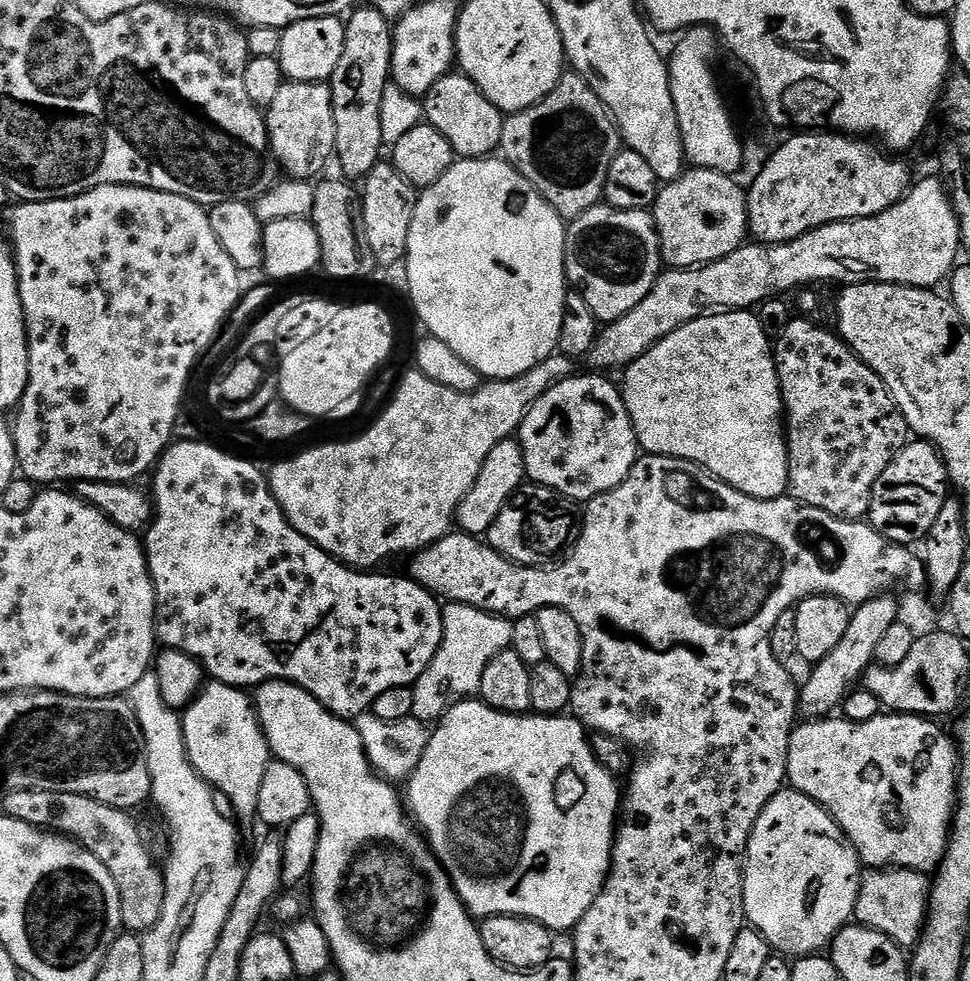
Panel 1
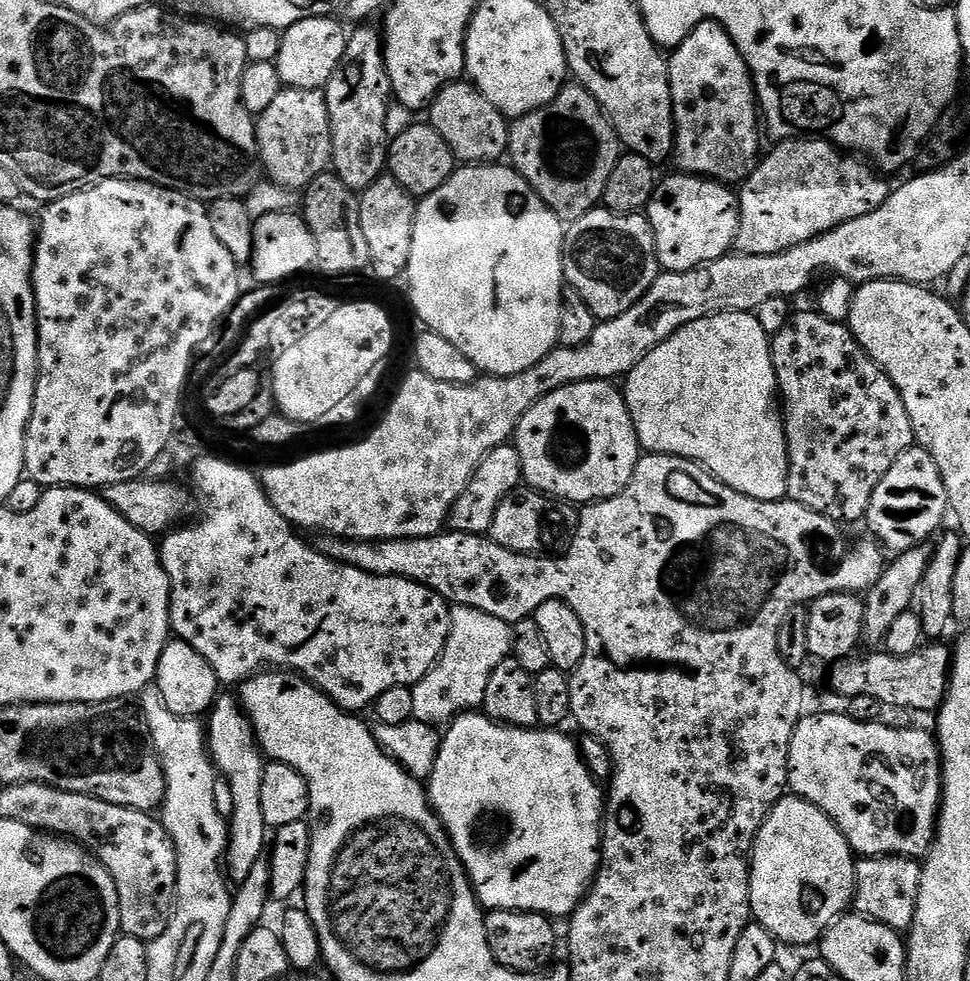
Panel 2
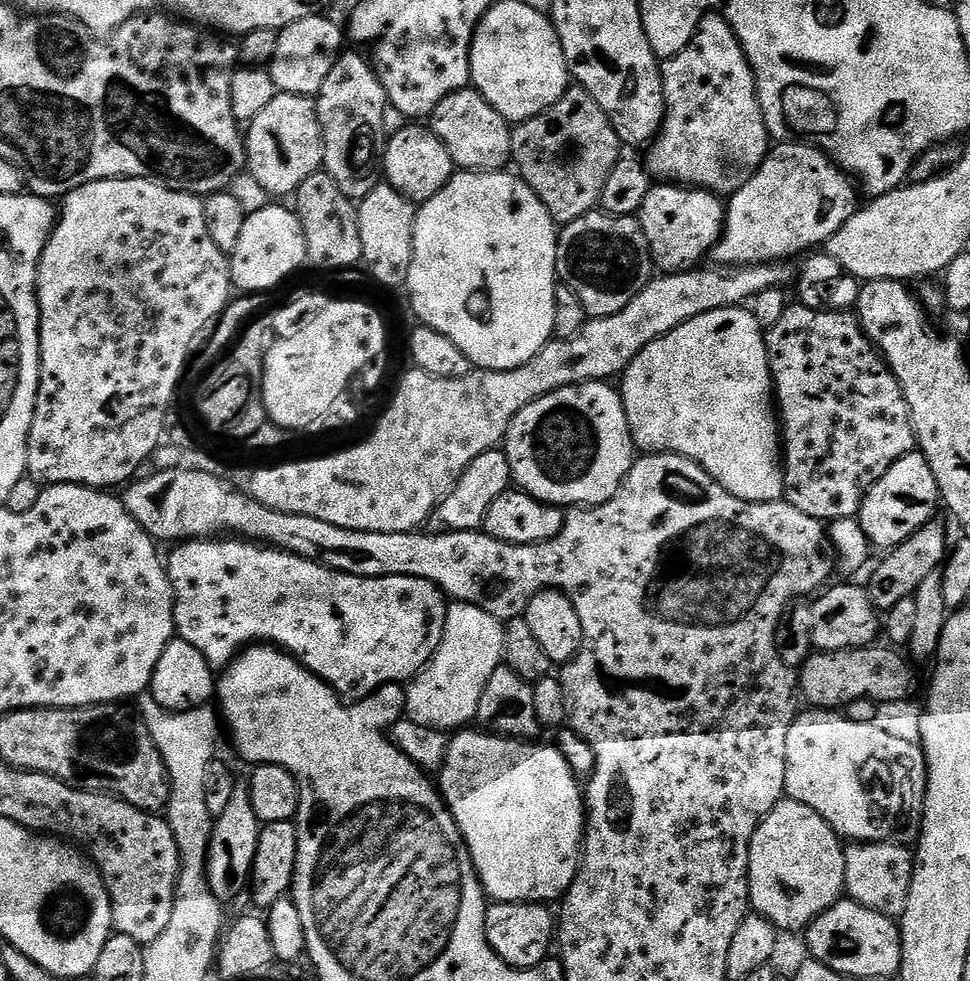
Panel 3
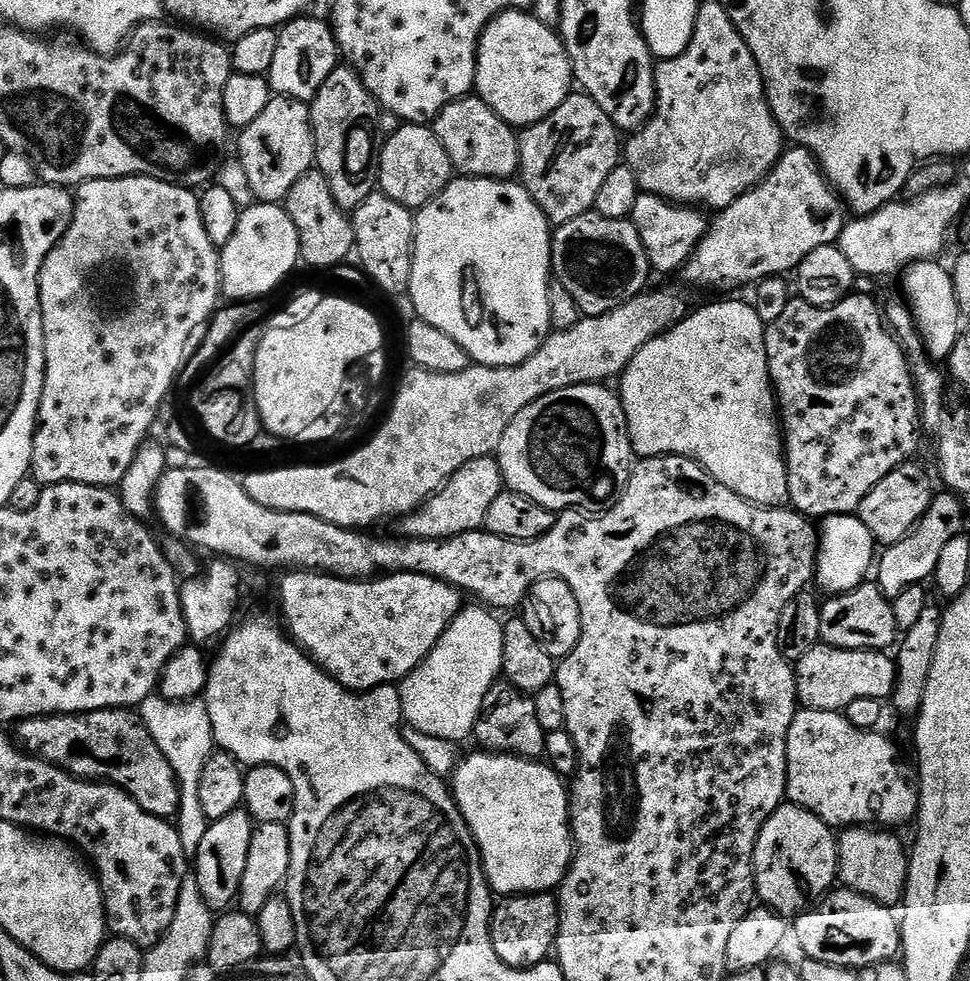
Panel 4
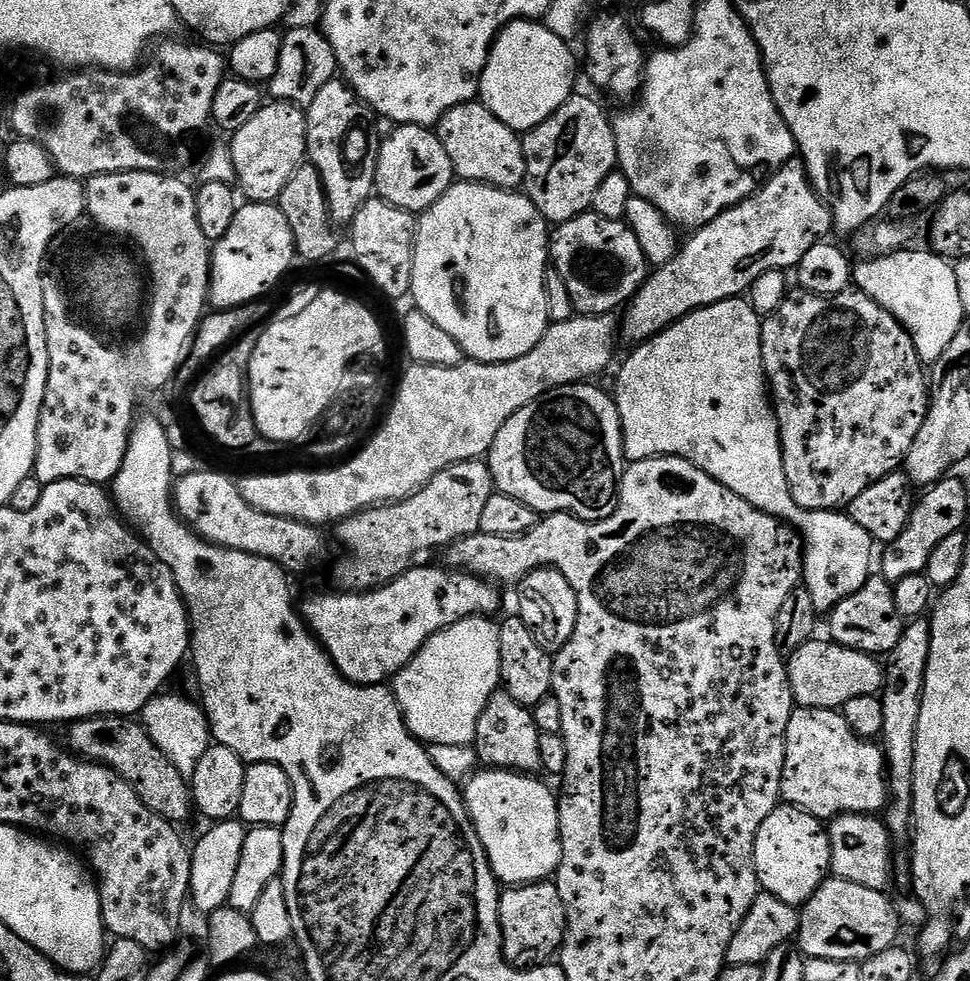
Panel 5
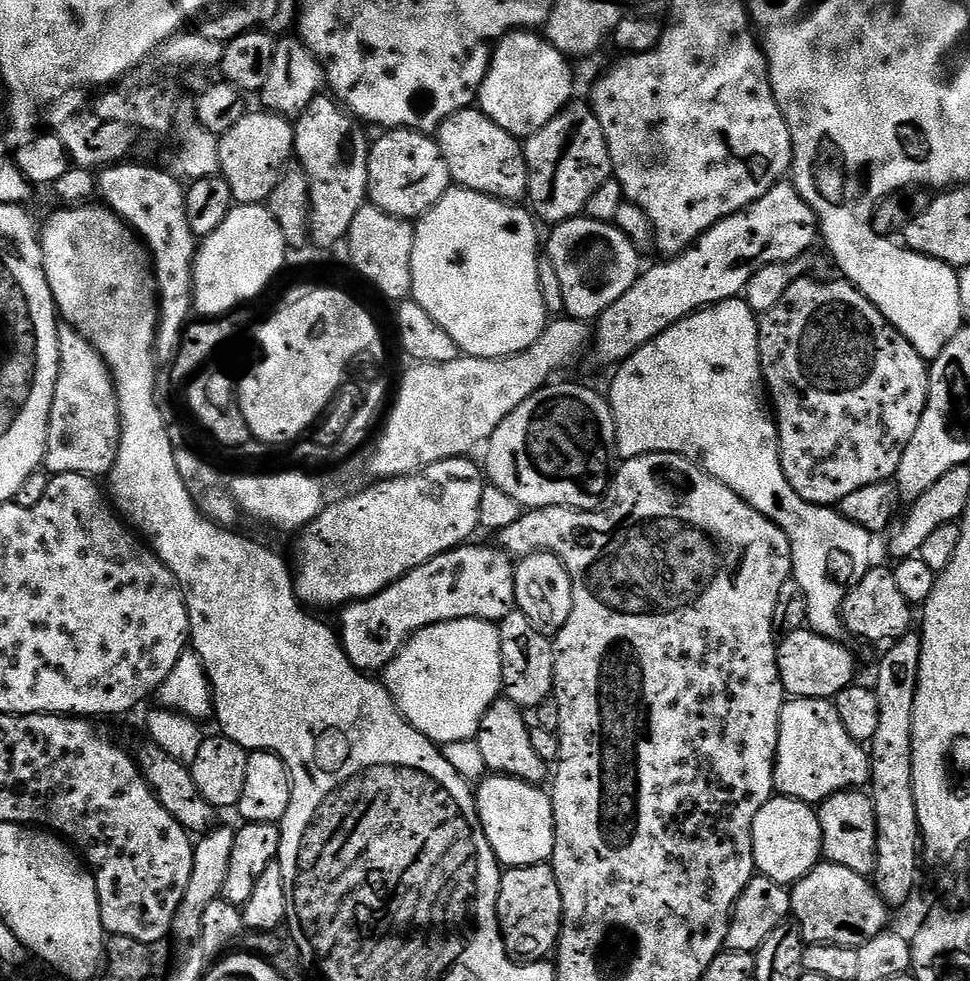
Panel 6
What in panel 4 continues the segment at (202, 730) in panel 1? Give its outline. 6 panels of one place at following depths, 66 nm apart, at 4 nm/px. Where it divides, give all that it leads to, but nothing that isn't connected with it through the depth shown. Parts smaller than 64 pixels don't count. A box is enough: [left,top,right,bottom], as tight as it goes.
[194,811,254,913]

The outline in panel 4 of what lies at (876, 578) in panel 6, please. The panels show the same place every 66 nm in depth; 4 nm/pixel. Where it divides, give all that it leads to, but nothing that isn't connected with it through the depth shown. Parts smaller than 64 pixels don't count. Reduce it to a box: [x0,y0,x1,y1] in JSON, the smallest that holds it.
[820,582,898,652]

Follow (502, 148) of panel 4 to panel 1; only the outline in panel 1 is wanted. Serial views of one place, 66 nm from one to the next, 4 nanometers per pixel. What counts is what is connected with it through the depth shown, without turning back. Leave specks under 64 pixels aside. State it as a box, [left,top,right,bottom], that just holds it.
[422,74,506,160]

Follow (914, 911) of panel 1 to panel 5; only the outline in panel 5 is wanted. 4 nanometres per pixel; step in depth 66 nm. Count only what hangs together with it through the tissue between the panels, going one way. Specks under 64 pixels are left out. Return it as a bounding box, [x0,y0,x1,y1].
[827,812,894,892]

